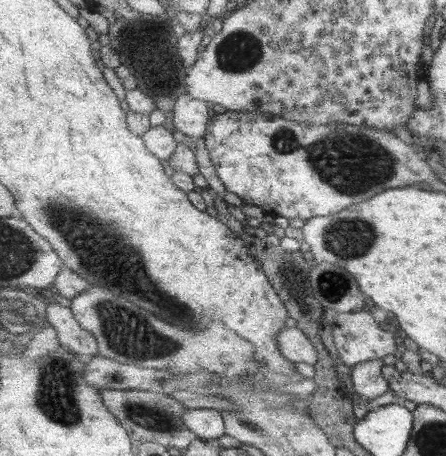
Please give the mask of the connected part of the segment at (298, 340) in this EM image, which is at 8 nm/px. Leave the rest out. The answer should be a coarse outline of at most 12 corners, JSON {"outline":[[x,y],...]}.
{"outline":[[298,326],[283,328],[278,348],[292,362],[314,366],[318,351]]}

